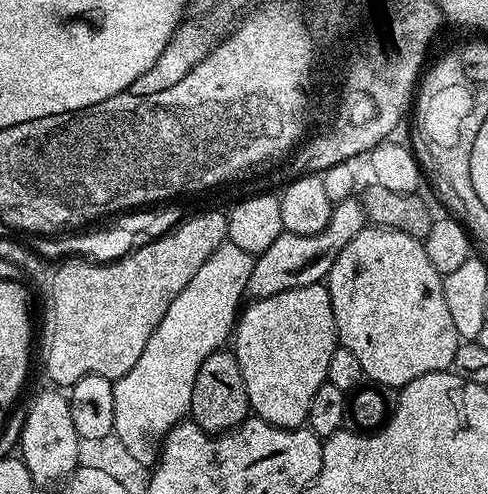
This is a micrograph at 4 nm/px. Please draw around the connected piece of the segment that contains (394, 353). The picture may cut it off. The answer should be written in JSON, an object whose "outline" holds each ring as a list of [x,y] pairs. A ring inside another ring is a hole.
{"outline":[[[365,227],[342,247],[327,275],[326,284],[339,344],[354,351],[368,381],[403,387],[422,375],[451,370],[461,340],[458,331],[454,331],[454,318],[446,308],[443,276],[434,263],[430,263],[430,255],[426,255],[421,238],[393,229]]]}

